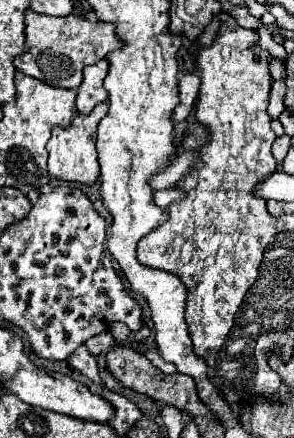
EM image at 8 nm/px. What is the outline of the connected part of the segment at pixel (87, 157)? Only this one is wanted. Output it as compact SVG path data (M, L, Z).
M101 103L91 113L75 113L69 127L53 127L51 139L47 143L49 151L49 173L67 181L75 183L95 183L99 177L99 163L97 163L97 151L95 151L95 131L99 121L105 117L109 105Z

